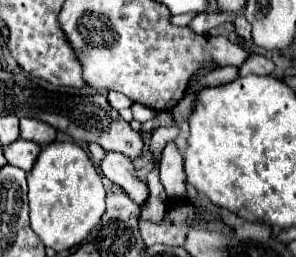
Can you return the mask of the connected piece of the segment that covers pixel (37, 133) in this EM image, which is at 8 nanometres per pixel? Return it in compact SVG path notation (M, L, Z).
M20 118L20 138L24 140L32 140L40 146L46 146L50 142L54 142L56 138L56 130L42 122L42 120L34 120L34 118Z

